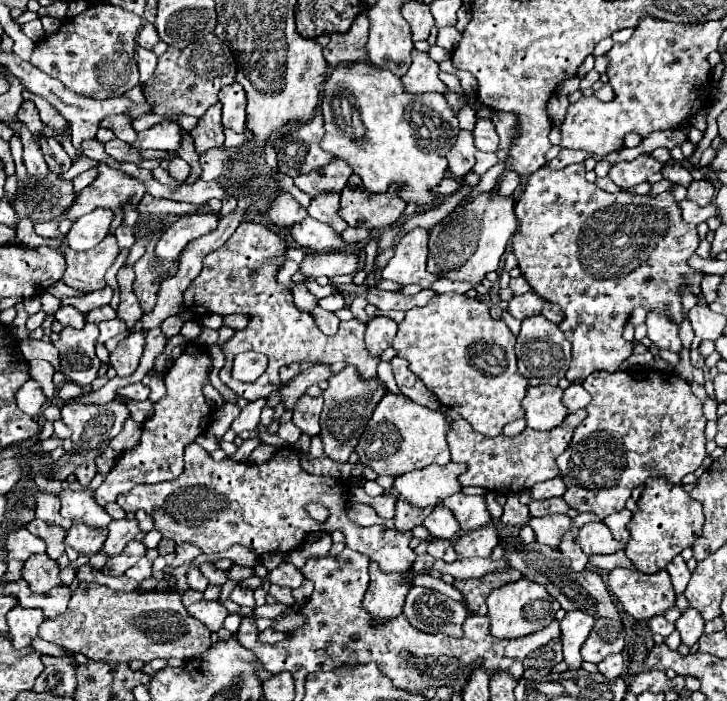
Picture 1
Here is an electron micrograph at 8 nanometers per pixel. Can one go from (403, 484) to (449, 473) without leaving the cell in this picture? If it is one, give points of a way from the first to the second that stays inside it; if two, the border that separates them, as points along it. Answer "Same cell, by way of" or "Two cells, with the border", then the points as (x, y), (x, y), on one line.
Same cell, by way of (426, 487)

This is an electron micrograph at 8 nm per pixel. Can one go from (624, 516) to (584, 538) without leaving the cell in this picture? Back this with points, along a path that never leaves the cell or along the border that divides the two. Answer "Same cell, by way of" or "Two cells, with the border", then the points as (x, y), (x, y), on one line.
Two cells, with the border (603, 520), (603, 522), (610, 528), (612, 535), (617, 540), (623, 541), (625, 544)

